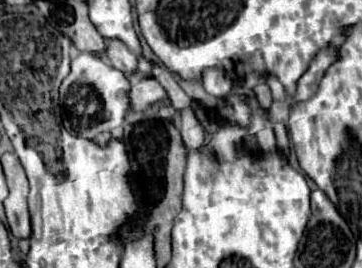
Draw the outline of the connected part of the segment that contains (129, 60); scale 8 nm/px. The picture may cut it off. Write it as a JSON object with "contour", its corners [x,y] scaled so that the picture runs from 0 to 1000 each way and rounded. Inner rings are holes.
{"contour":[[[323,146],[296,153],[290,213],[296,213],[296,228],[301,228],[318,257],[334,257],[334,265],[351,272],[351,280],[362,280],[362,272],[378,265],[378,213],[345,175],[345,160],[334,160],[334,153],[323,153]]]}

